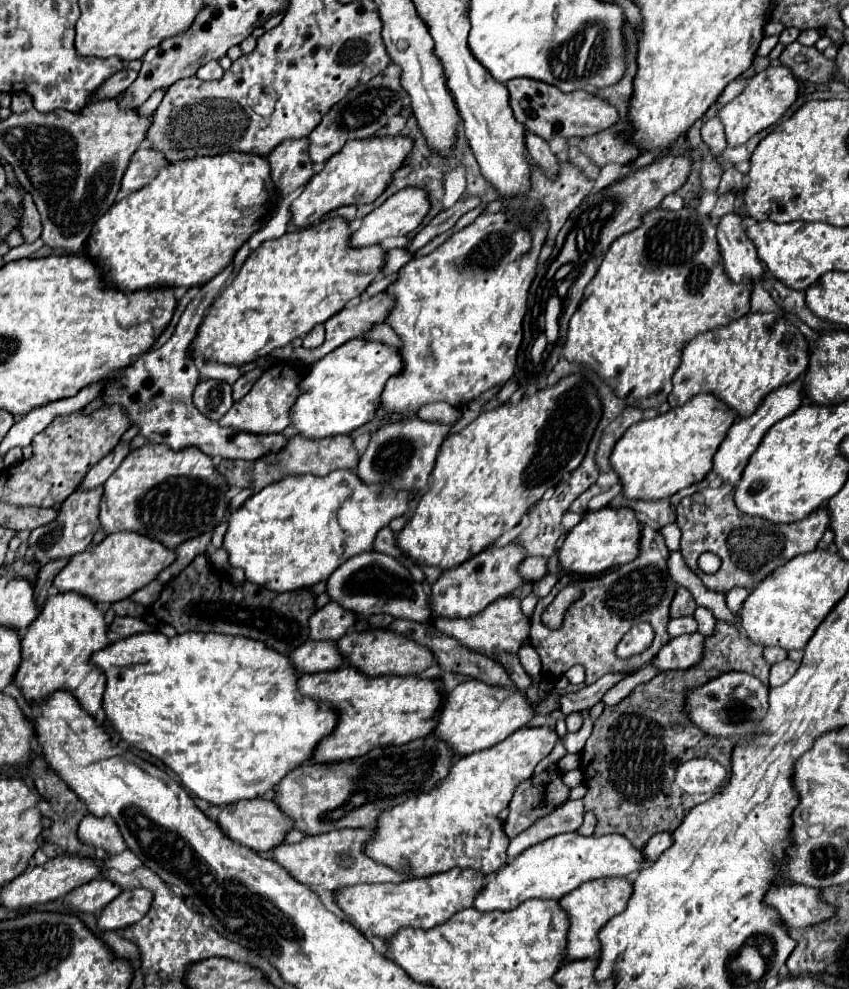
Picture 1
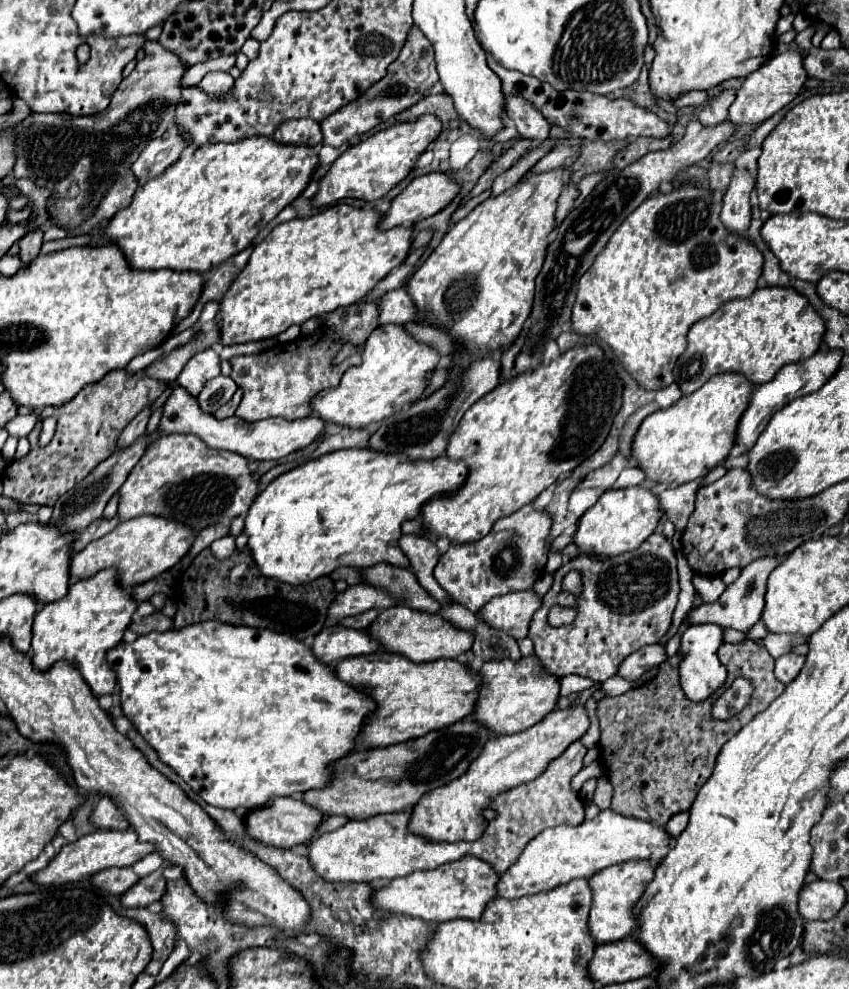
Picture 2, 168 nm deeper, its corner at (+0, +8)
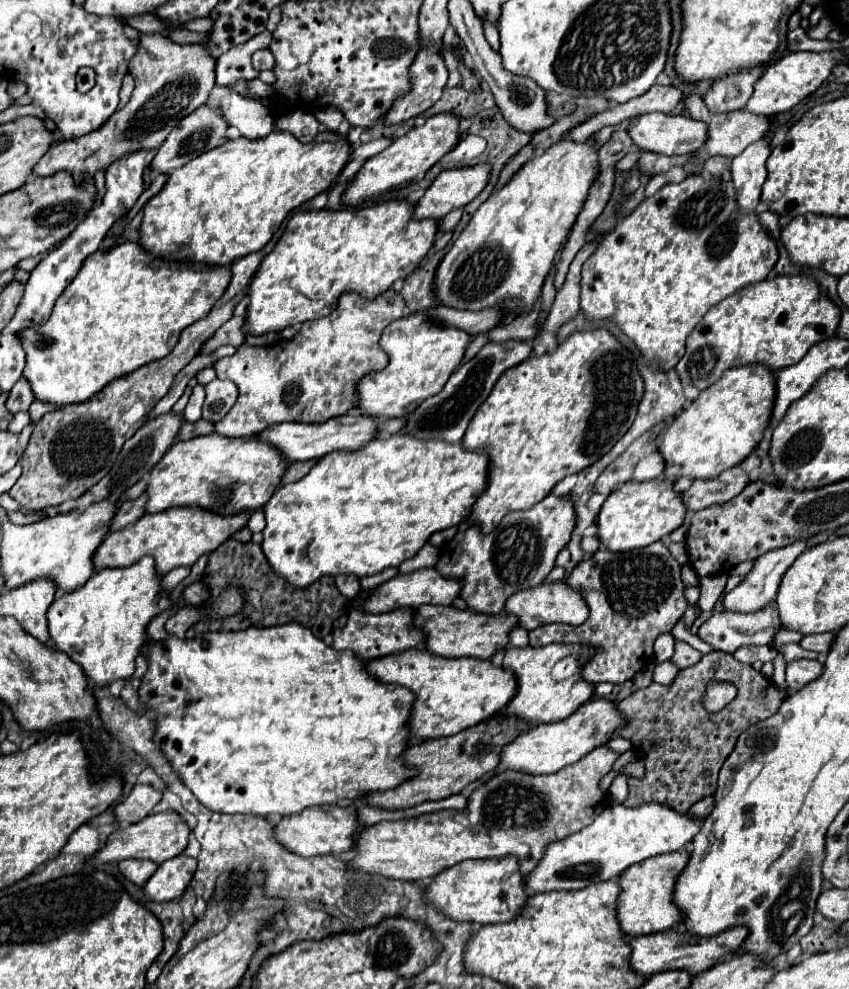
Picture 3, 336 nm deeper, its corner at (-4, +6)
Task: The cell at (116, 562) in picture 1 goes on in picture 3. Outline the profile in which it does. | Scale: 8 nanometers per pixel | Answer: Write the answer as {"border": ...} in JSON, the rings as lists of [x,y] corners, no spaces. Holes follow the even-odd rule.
{"border":[[[172,508],[166,512],[156,512],[142,516],[130,528],[106,534],[104,542],[92,556],[94,568],[122,568],[138,562],[150,554],[156,562],[156,572],[160,576],[168,574],[178,566],[192,566],[204,552],[216,550],[224,540],[228,540],[236,530],[244,528],[248,522],[246,516],[214,516],[212,512],[202,512],[202,508]]]}

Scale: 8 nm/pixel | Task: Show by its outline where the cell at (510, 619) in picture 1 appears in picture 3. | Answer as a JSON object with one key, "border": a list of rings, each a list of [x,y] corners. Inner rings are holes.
{"border":[[[544,582],[538,588],[520,590],[520,592],[512,594],[506,600],[504,612],[516,616],[518,618],[518,626],[526,628],[526,630],[534,630],[534,628],[538,628],[542,624],[548,624],[548,622],[566,622],[566,624],[578,626],[578,624],[582,624],[588,618],[588,606],[586,606],[584,598],[576,590],[566,586],[564,582],[556,582],[556,584]]]}

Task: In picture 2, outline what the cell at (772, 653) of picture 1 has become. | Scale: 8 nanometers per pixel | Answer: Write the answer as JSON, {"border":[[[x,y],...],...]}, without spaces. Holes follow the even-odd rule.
{"border":[[[768,634],[764,638],[766,650],[770,652],[772,658],[780,658],[782,654],[788,654],[792,646],[804,642],[808,642],[808,636],[800,636],[800,634]]]}

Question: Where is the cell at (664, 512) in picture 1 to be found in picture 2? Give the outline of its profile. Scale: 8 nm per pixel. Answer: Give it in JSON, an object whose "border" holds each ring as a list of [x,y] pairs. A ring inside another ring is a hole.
{"border":[[[694,480],[694,482],[688,482],[688,484],[680,484],[674,490],[664,490],[658,496],[666,518],[670,522],[674,522],[674,526],[676,526],[676,534],[671,539],[675,551],[680,550],[682,547],[681,536],[690,514],[694,512],[694,498],[696,498],[696,492],[698,492],[700,486],[702,484],[698,480]]]}

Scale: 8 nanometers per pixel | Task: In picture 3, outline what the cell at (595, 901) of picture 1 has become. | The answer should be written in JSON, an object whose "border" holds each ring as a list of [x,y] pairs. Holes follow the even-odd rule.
{"border":[[[688,852],[660,854],[626,868],[618,876],[618,886],[622,890],[616,900],[616,918],[624,936],[654,934],[678,924],[678,908],[674,908],[672,904],[672,886],[678,872],[682,872],[682,868],[686,866],[686,860]]]}

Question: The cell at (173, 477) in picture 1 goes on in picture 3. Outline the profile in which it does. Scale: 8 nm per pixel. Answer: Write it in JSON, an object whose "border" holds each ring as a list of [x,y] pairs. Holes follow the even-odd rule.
{"border":[[[208,434],[182,440],[172,444],[164,458],[146,476],[148,502],[144,514],[162,512],[174,506],[200,506],[220,516],[254,512],[270,500],[282,474],[282,454],[256,438],[238,440]]]}

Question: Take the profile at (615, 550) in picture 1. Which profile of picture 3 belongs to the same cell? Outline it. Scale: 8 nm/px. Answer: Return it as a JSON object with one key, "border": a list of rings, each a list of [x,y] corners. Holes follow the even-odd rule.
{"border":[[[664,476],[654,480],[636,482],[630,480],[614,490],[600,508],[596,518],[598,526],[598,540],[610,552],[626,552],[634,548],[644,548],[662,536],[676,530],[686,516],[686,508],[680,500],[680,494],[672,490],[672,482]]]}

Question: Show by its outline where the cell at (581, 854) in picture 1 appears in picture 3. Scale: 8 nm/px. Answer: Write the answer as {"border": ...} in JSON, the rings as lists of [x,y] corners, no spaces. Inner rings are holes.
{"border":[[[622,804],[608,806],[590,826],[564,840],[550,842],[538,866],[524,878],[524,888],[528,894],[542,894],[554,890],[580,890],[594,882],[616,880],[636,862],[682,850],[698,834],[700,822],[702,820],[678,814],[660,804],[642,804],[638,808],[624,808]]]}

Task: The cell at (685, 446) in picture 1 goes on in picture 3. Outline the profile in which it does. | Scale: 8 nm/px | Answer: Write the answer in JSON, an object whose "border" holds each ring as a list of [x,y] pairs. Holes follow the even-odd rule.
{"border":[[[758,364],[742,366],[742,368],[730,368],[730,372],[722,374],[722,380],[714,382],[710,388],[702,390],[700,396],[680,414],[674,418],[672,424],[666,426],[658,440],[658,452],[664,456],[666,468],[664,476],[668,480],[676,480],[680,476],[692,476],[692,478],[714,478],[726,468],[738,466],[760,442],[762,432],[768,426],[770,420],[770,408],[774,404],[774,374],[766,372],[766,368]]]}

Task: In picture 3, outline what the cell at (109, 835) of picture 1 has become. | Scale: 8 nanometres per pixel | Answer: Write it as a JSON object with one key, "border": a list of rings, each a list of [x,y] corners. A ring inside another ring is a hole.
{"border":[[[134,784],[132,792],[114,808],[114,816],[118,824],[122,826],[134,824],[146,818],[154,810],[154,806],[160,802],[160,798],[162,798],[162,792],[154,790],[152,786]]]}

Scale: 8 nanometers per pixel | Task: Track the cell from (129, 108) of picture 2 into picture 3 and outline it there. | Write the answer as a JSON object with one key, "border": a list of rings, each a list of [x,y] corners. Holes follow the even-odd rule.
{"border":[[[142,34],[138,52],[136,52],[134,60],[130,62],[130,74],[136,82],[136,88],[134,88],[130,100],[126,102],[126,106],[116,110],[106,120],[106,124],[102,124],[94,132],[88,132],[88,134],[72,138],[72,140],[62,140],[62,138],[54,140],[54,144],[50,144],[48,152],[34,166],[34,176],[54,176],[56,172],[64,170],[74,178],[74,184],[84,184],[96,172],[106,170],[112,162],[120,160],[122,156],[128,156],[138,150],[156,150],[162,144],[162,140],[166,140],[166,136],[170,134],[174,124],[178,124],[184,116],[192,114],[196,108],[200,108],[206,102],[206,92],[210,92],[210,88],[216,84],[214,82],[214,58],[210,58],[208,52],[200,48],[200,44],[180,46],[180,44],[170,42],[162,34]]]}

